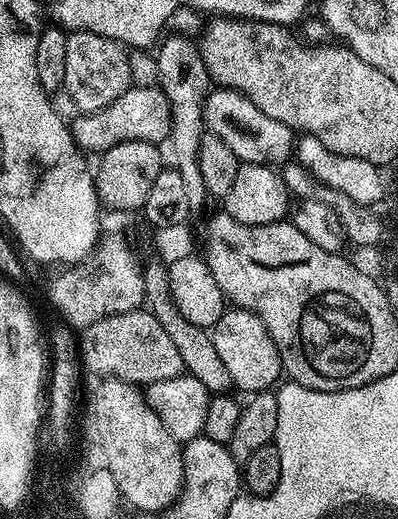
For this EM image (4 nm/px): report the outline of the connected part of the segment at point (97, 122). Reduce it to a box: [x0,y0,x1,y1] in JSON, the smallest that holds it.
[70,85,171,155]

